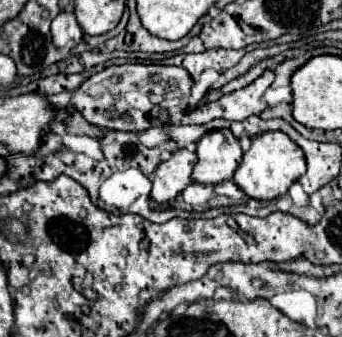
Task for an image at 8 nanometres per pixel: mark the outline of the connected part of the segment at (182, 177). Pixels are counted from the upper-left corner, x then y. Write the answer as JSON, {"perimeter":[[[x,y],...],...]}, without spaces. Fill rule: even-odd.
{"perimeter":[[[178,149],[172,153],[170,161],[164,161],[152,173],[150,197],[156,203],[168,203],[178,193],[182,193],[192,183],[192,167],[196,165],[196,155],[188,149]]]}

